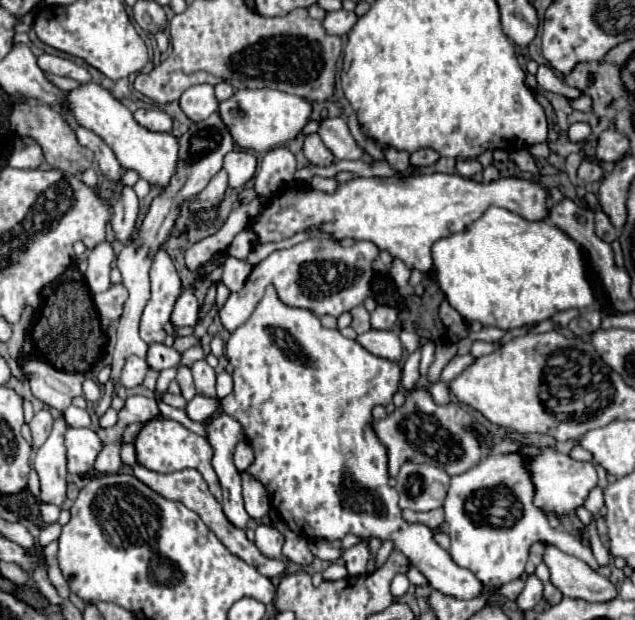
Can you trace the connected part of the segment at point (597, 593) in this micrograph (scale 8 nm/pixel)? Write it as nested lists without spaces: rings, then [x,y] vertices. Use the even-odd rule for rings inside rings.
[[[544,543],[544,563],[550,569],[552,585],[560,589],[566,597],[578,597],[586,601],[610,601],[618,595],[608,577],[592,571],[586,563],[550,543]]]

